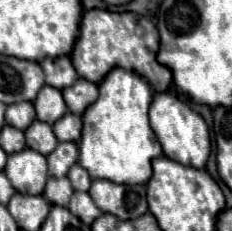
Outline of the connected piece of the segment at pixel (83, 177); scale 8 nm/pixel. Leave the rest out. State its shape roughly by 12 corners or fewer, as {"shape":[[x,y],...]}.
{"shape":[[71,166],[67,178],[75,190],[91,186],[87,170]]}

